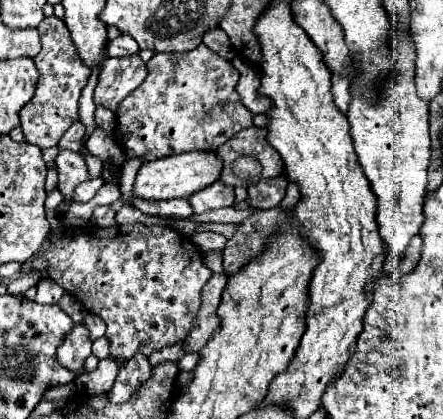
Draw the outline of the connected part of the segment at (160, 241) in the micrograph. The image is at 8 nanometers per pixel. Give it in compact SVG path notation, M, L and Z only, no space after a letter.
M59 214L59 224L63 226L63 232L53 234L51 230L41 248L27 262L21 264L21 274L25 276L37 270L41 280L57 282L65 292L75 296L85 306L87 312L101 316L107 324L105 338L109 340L109 356L115 358L119 368L125 366L125 362L131 360L137 352L149 356L165 346L181 342L187 336L201 306L201 288L213 274L201 262L201 252L187 236L181 236L169 226L115 224L111 228L99 228L89 224L83 228L71 228L63 220L65 214Z

